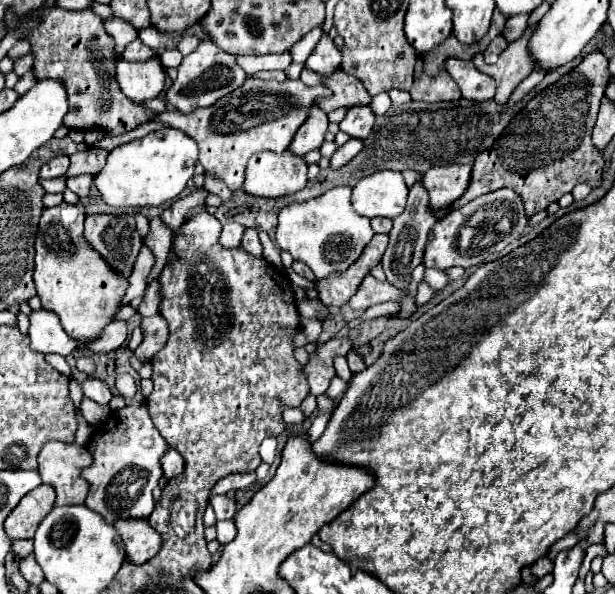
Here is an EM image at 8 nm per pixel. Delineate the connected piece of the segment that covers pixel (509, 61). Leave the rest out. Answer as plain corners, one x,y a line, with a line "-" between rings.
536,24
528,26
526,32
518,40
508,44
508,48
504,50
504,54
500,54
500,58
498,58
498,62
494,66
486,66
484,60
482,60
482,54
476,54
472,58
472,62
474,62
474,66
478,70
482,70
484,74
490,74
496,80
498,88
496,88
494,100
498,104
508,102
514,88
532,72
534,60
530,56
528,42
530,42
534,32
536,32

